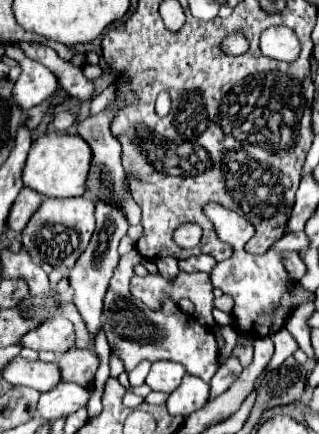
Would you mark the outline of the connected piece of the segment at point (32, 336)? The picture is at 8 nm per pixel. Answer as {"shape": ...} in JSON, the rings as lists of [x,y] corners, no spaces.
{"shape":[[[55,317],[51,323],[43,323],[43,327],[37,327],[35,331],[29,331],[21,339],[21,345],[29,347],[33,351],[65,353],[65,351],[75,347],[73,323],[65,317]]]}

